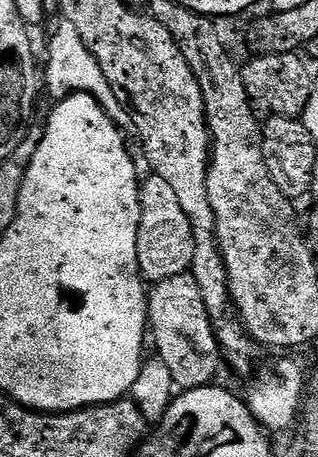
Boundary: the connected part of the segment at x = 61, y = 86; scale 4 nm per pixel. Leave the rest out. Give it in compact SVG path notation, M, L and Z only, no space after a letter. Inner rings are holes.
M63 18L53 25L52 32L48 35L48 60L45 63L43 60L42 63L42 87L43 90L45 87L56 101L65 99L68 95L75 95L77 91L94 97L104 106L105 113L121 129L127 128L127 123L129 126L133 122L132 112L118 101L118 97L112 91L112 86L106 81L106 75L102 73L102 67L98 65L98 61L94 57L94 53L90 53L90 49L86 49L86 45L82 41L82 37L78 37L78 29L74 29L74 25L70 25L70 21Z

